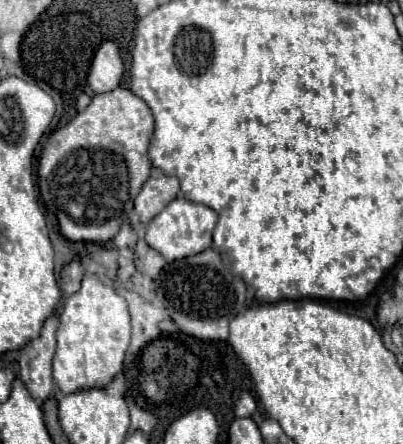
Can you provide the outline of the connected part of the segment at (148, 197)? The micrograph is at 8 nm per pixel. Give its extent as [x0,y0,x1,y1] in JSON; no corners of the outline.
[134,175,180,223]

